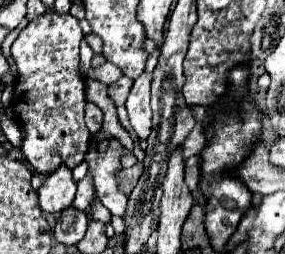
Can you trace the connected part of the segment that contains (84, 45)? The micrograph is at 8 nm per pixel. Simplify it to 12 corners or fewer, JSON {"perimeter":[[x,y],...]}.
{"perimeter":[[83,38],[80,44],[80,72],[86,77],[94,56]]}

